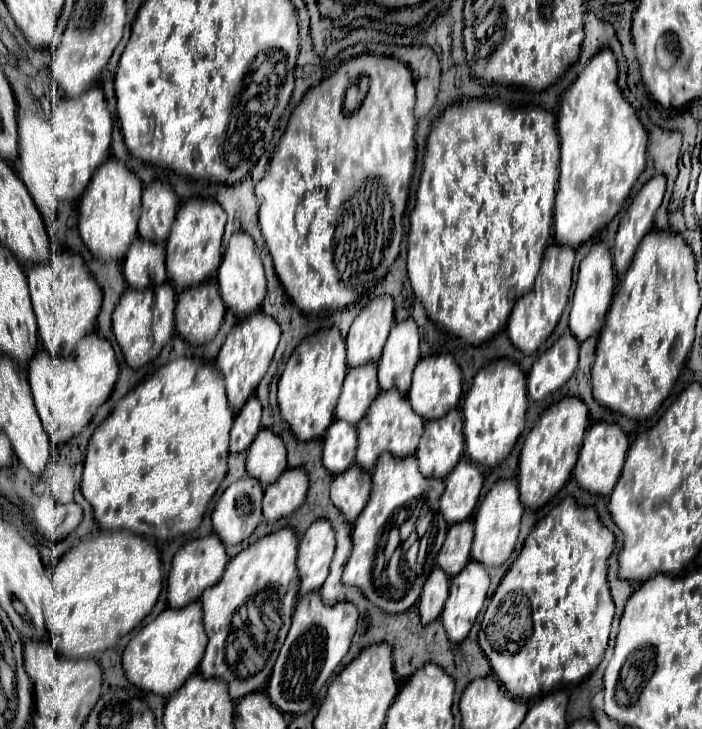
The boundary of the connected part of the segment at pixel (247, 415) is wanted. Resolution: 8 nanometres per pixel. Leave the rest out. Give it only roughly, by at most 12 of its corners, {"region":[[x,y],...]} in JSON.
{"region":[[251,395],[235,417],[229,451],[245,451],[261,429],[261,403]]}

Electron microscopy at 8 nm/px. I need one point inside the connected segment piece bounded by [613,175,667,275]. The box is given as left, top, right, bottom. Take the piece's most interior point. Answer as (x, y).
(638, 219)

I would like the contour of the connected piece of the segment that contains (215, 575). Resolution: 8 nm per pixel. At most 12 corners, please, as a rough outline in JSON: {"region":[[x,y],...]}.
{"region":[[215,533],[173,557],[169,607],[197,601],[229,557]]}

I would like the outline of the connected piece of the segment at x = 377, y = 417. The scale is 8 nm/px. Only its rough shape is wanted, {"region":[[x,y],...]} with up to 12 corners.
{"region":[[381,391],[357,425],[357,465],[413,455],[423,429],[407,395]]}

